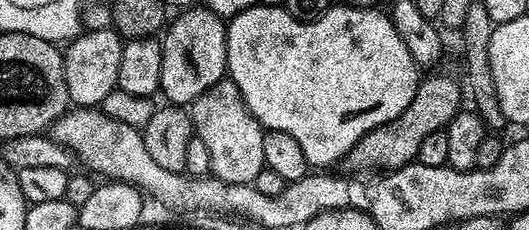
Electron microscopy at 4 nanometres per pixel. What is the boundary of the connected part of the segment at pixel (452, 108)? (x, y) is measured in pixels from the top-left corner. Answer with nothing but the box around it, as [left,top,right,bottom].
[342,74,464,172]

